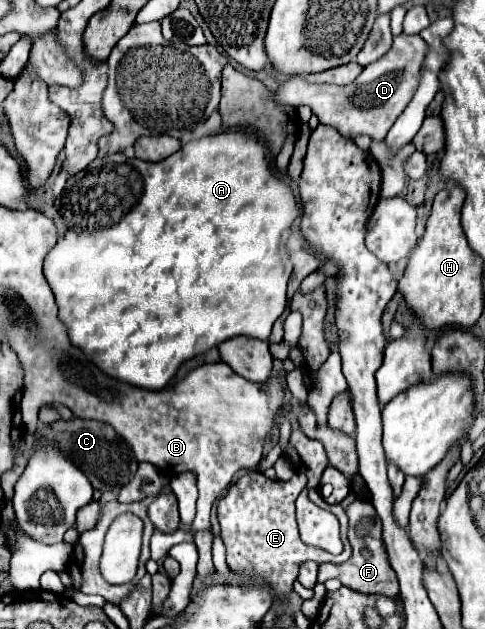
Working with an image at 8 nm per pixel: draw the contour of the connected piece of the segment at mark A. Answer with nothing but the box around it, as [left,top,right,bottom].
[43,131,299,391]

